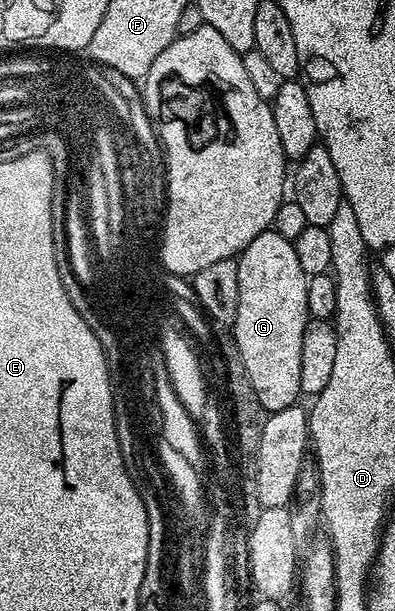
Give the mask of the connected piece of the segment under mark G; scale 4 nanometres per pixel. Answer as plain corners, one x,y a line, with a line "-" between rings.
273,230
257,234
253,242
239,253
239,289
241,298
237,302
237,318
233,325
235,334
234,351
238,352
245,366
245,374
257,394
257,401
268,412
280,412
292,407
301,393
301,338
305,334
307,315
308,276
297,262
297,250
292,241
281,238

